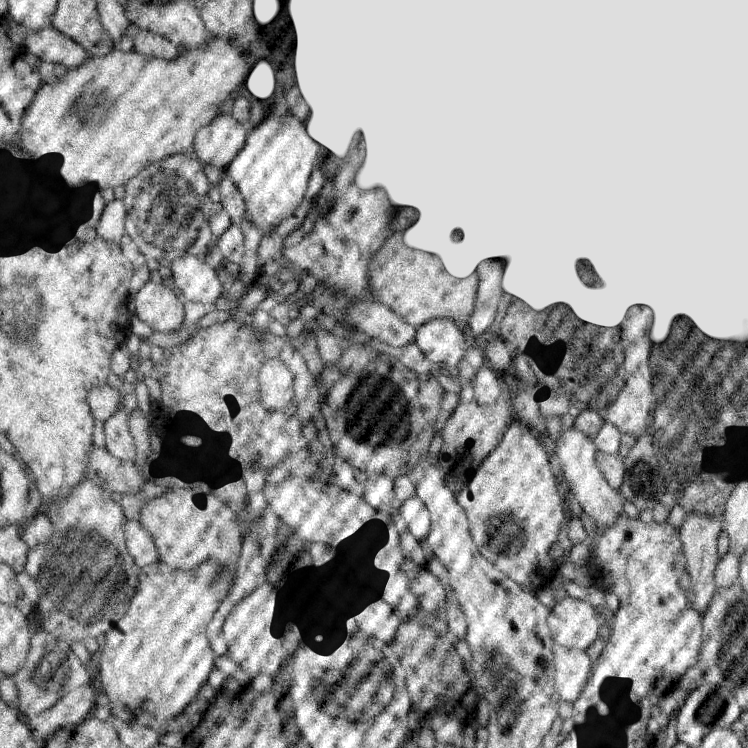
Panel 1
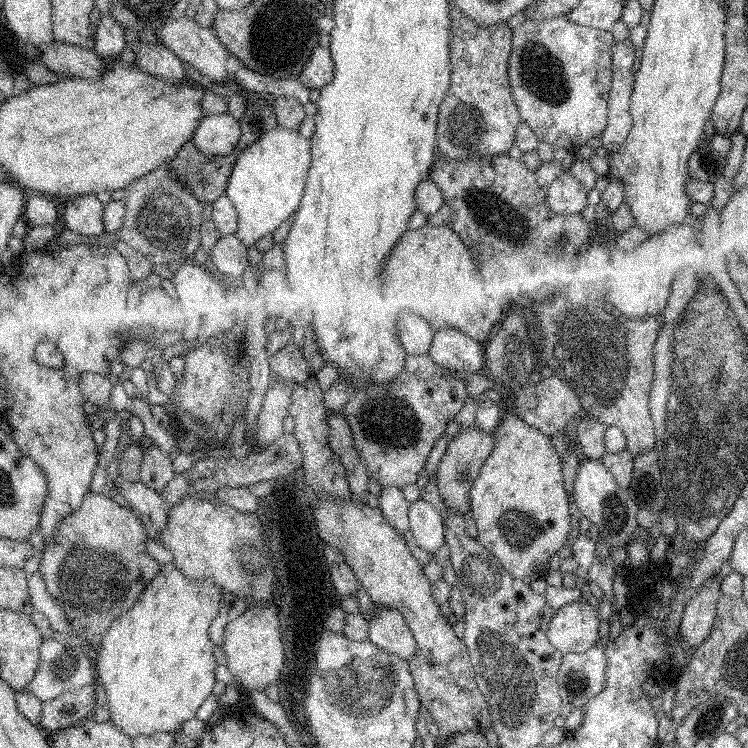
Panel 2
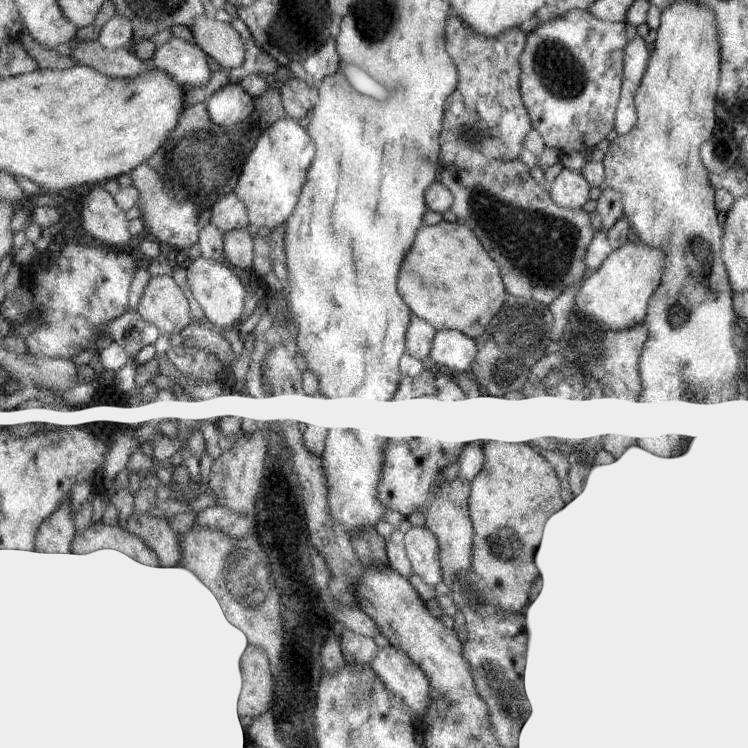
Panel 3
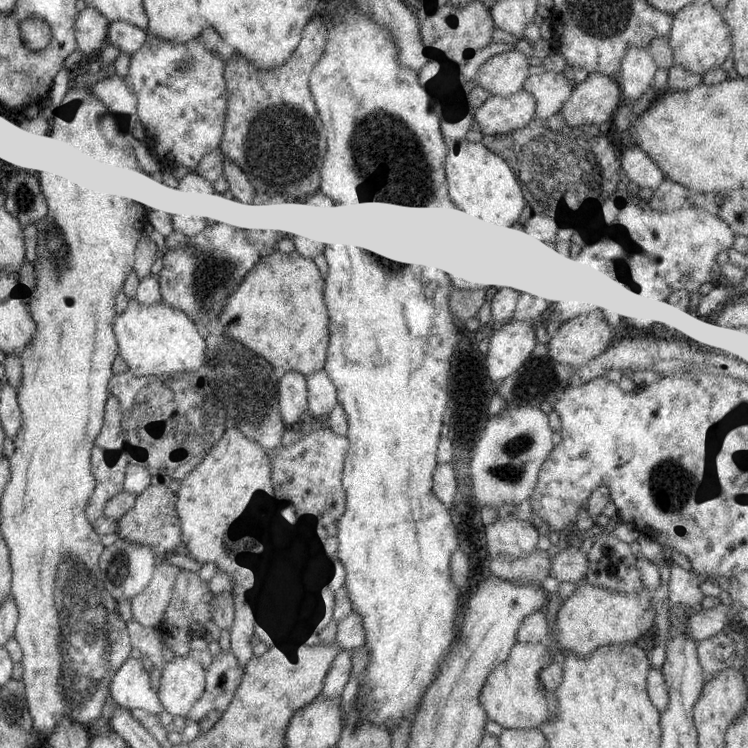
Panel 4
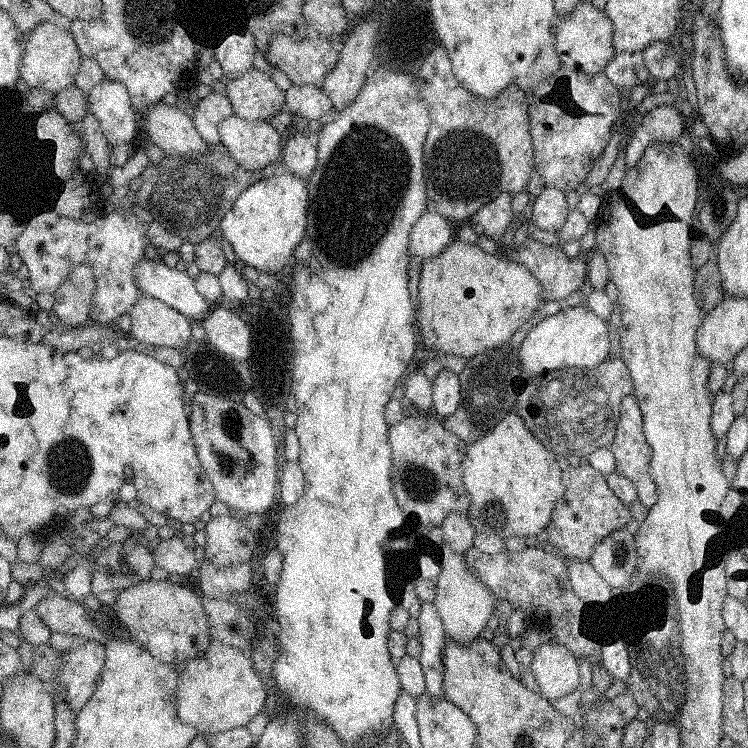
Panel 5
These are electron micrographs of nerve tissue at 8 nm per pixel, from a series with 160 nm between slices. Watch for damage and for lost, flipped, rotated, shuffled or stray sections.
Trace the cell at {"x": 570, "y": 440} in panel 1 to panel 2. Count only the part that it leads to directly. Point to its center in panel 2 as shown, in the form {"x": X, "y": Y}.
{"x": 612, "y": 510}

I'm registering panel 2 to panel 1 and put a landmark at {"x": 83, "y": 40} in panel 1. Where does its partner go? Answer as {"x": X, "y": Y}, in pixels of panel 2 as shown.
{"x": 77, "y": 41}

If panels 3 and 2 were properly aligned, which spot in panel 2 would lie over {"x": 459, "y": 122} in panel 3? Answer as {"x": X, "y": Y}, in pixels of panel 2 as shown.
{"x": 453, "y": 130}

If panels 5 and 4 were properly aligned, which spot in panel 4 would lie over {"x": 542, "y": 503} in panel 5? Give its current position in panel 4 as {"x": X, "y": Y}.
{"x": 198, "y": 525}

